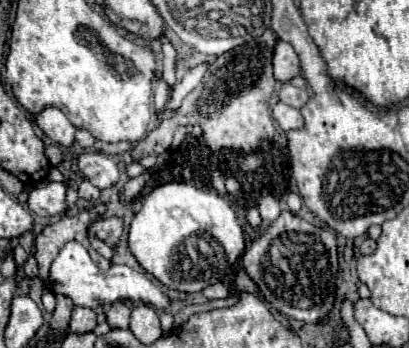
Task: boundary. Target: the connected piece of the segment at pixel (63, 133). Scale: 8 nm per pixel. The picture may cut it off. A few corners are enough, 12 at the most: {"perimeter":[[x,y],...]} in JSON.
{"perimeter":[[60,109],[36,115],[42,133],[62,147],[74,143],[76,129]]}

